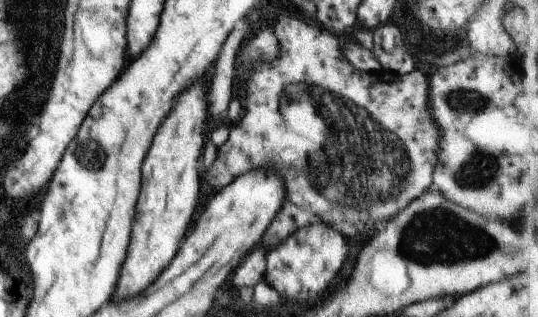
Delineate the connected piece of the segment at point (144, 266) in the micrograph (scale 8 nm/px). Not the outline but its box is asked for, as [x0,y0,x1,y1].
[111,83,207,301]

